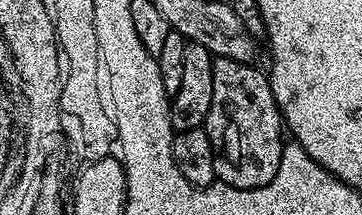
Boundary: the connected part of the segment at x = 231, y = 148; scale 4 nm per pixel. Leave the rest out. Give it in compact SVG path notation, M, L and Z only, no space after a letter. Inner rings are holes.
M215 57L211 64L213 105L209 105L205 130L215 150L215 178L237 189L264 187L279 172L285 146L285 124L273 97L271 80L250 63Z

